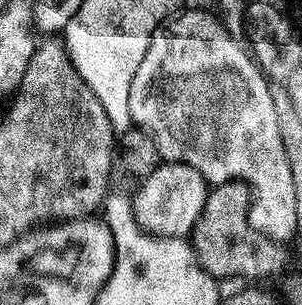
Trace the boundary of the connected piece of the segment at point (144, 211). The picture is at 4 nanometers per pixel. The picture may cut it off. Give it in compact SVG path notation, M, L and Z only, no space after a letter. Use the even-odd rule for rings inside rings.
M162 163L151 175L147 175L137 189L137 194L132 194L133 214L137 220L137 226L155 237L179 237L188 238L193 232L195 223L203 211L203 203L207 199L210 186L206 183L197 171L189 165L174 165L172 163Z

